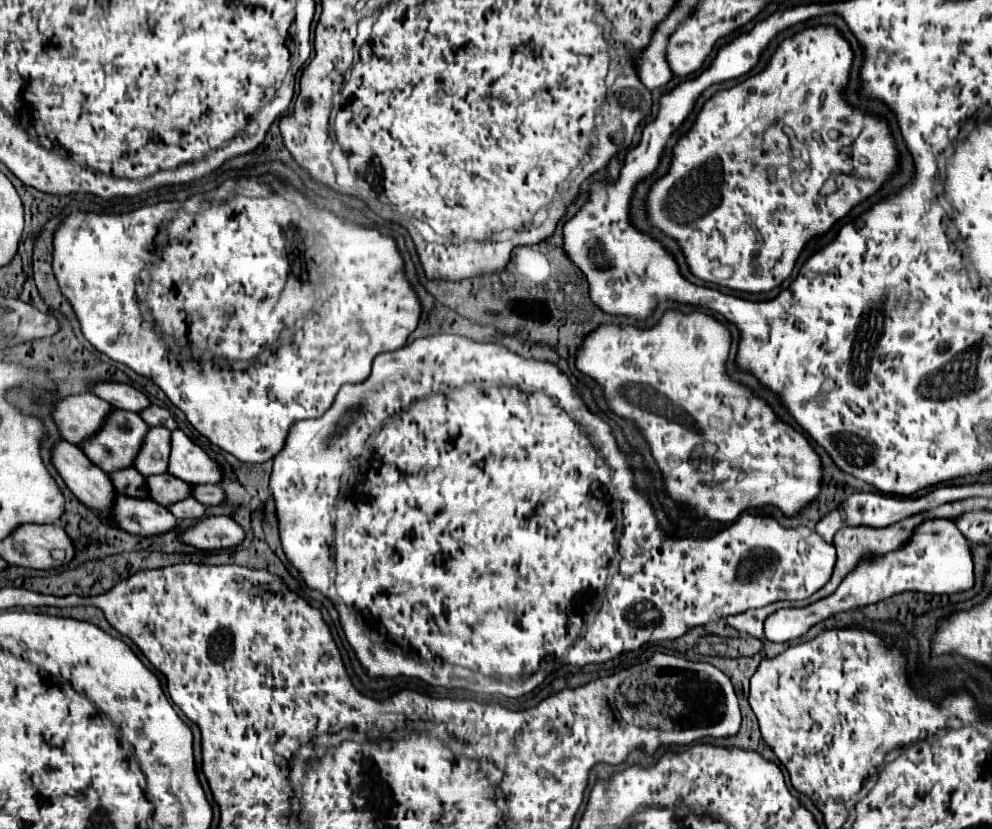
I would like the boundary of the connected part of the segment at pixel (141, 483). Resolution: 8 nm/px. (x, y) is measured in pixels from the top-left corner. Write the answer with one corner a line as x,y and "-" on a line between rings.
135,468
117,470
117,474
113,474
111,480
113,480
113,486
119,494
125,494
131,498
149,498
145,476

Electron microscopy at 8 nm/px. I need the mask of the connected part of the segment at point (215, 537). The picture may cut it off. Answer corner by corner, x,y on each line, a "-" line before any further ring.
209,516
185,530
181,540
199,550
227,550
243,544
245,530
229,516

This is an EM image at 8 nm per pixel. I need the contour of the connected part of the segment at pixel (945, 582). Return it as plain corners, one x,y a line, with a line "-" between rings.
929,520
915,530
913,542
905,544
901,550
889,552
887,558
863,560
853,572
845,576
841,586
825,600
819,600
805,608
787,608
771,614
765,620
765,638
769,642
795,640
803,636
813,624
823,622
833,614
869,606
905,590
925,592
925,594
955,594
955,592
971,590
973,584
975,584
975,568
973,568
973,554
969,550
967,538
957,530
953,522

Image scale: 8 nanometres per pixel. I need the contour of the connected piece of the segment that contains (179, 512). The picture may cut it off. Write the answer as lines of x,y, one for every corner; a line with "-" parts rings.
187,498
185,502
177,502
173,506
169,506
169,512
173,516
177,516
179,520
197,520
205,516
205,506
201,502
197,502
195,498

